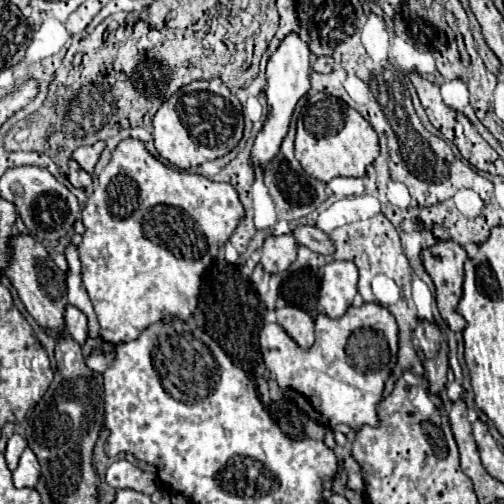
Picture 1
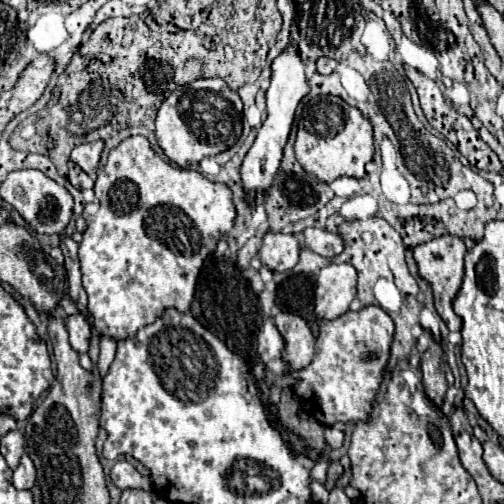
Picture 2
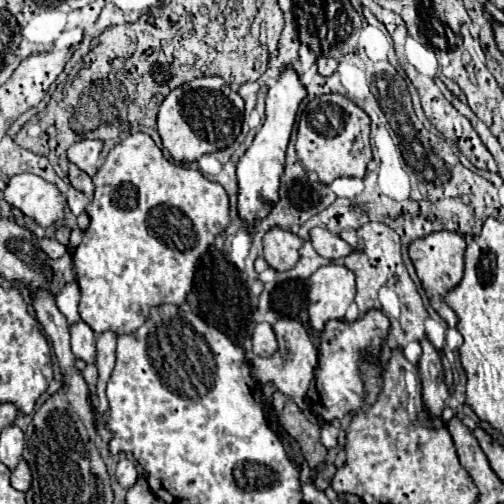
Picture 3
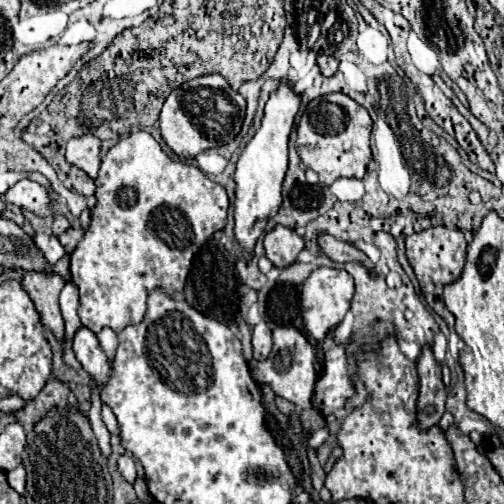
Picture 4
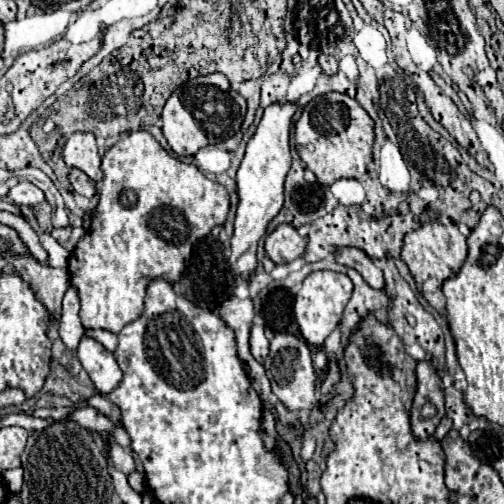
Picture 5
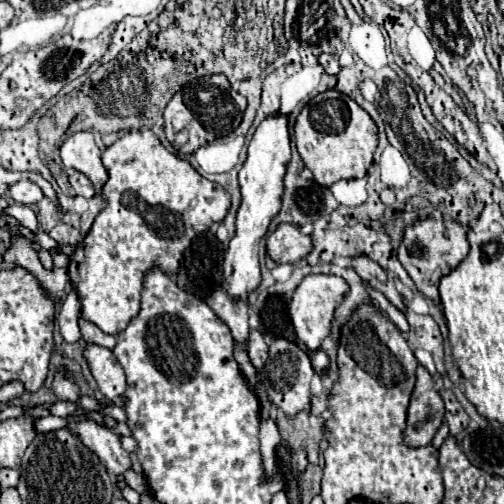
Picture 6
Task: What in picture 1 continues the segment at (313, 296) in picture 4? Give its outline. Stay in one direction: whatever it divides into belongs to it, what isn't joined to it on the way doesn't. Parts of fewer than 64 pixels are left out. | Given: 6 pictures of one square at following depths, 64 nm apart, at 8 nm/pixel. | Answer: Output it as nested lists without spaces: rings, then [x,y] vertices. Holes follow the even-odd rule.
[[[332,262],[324,270],[324,278],[320,284],[320,308],[330,318],[342,316],[354,296],[358,284],[358,268],[352,262]]]

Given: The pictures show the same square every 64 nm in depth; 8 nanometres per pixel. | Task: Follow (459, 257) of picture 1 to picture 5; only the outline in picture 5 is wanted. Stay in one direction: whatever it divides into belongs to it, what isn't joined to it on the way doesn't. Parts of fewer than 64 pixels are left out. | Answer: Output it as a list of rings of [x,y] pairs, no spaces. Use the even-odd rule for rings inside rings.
[[[428,222],[422,228],[410,232],[404,236],[404,248],[402,248],[402,260],[408,264],[418,290],[422,296],[428,300],[432,308],[436,308],[440,314],[446,314],[444,310],[444,294],[442,294],[442,284],[444,280],[456,276],[460,272],[464,260],[466,260],[466,236],[458,232],[456,226],[446,228],[442,222]]]

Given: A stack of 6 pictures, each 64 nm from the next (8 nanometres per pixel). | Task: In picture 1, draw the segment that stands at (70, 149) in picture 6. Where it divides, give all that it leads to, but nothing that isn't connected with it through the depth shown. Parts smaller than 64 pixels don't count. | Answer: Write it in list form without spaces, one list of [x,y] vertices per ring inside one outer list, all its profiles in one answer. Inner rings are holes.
[[[96,142],[96,144],[92,144],[92,146],[82,146],[82,148],[78,148],[78,150],[74,152],[74,160],[76,160],[88,174],[92,174],[92,172],[94,172],[94,166],[96,166],[102,150],[104,150],[104,146],[106,146],[104,142]]]

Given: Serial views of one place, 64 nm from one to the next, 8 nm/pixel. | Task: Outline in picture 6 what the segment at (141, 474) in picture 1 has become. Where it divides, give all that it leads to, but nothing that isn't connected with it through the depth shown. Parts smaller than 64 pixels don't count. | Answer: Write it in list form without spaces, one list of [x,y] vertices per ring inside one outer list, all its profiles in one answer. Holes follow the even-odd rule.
[[[92,420],[70,424],[70,428],[80,436],[84,446],[96,452],[96,456],[106,464],[110,474],[116,476],[116,474],[124,474],[126,470],[130,470],[132,466],[130,454],[120,446],[120,438],[112,434],[108,428]]]

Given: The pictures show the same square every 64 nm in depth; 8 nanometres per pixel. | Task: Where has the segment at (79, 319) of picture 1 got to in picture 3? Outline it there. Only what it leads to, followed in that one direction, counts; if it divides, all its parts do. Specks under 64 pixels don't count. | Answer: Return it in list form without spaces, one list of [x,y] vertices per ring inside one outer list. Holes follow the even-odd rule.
[[[82,320],[70,324],[70,344],[76,358],[82,358],[86,364],[96,360],[96,336],[92,328]]]

